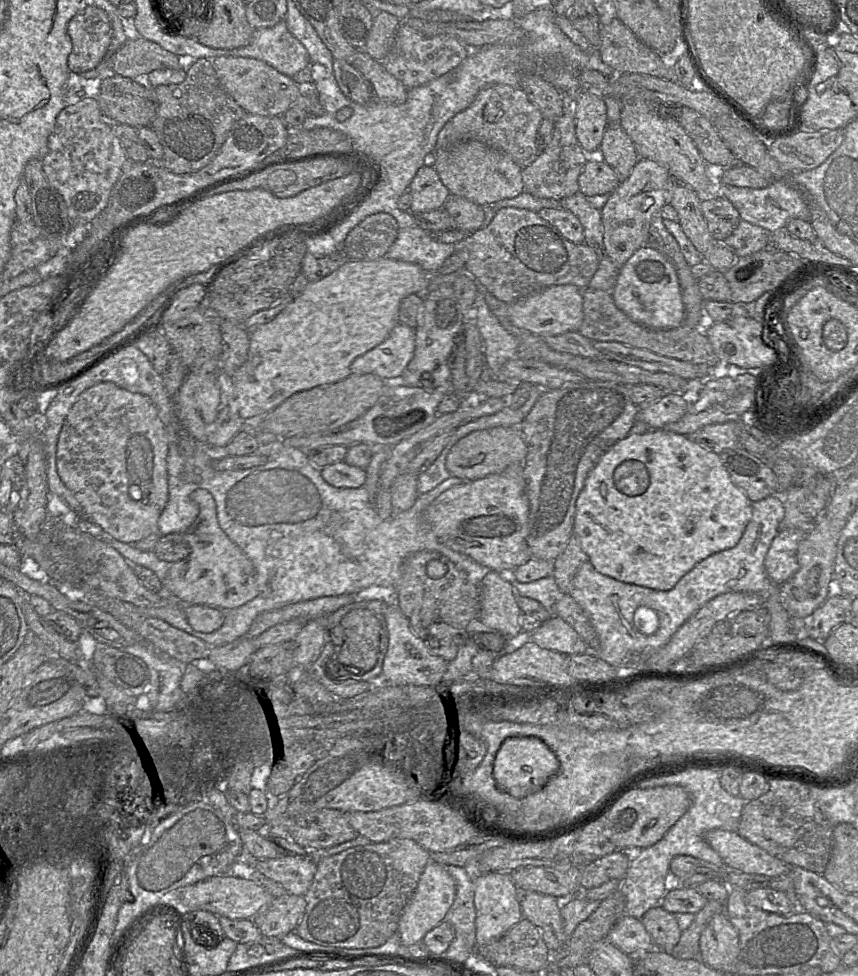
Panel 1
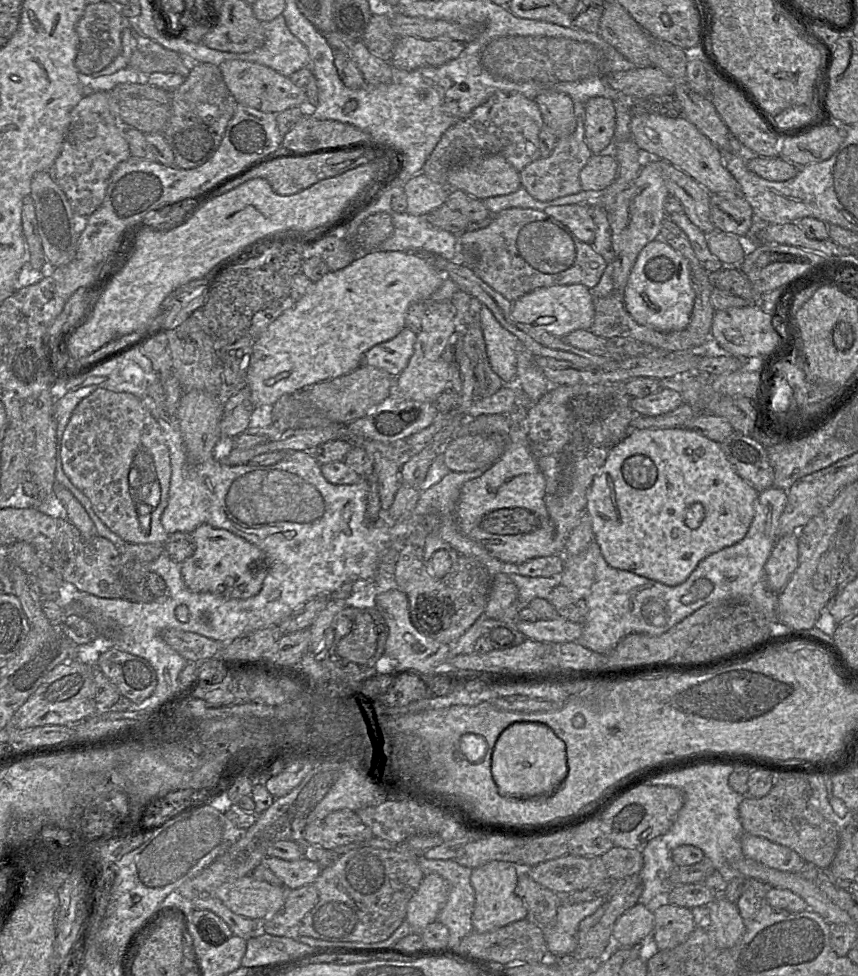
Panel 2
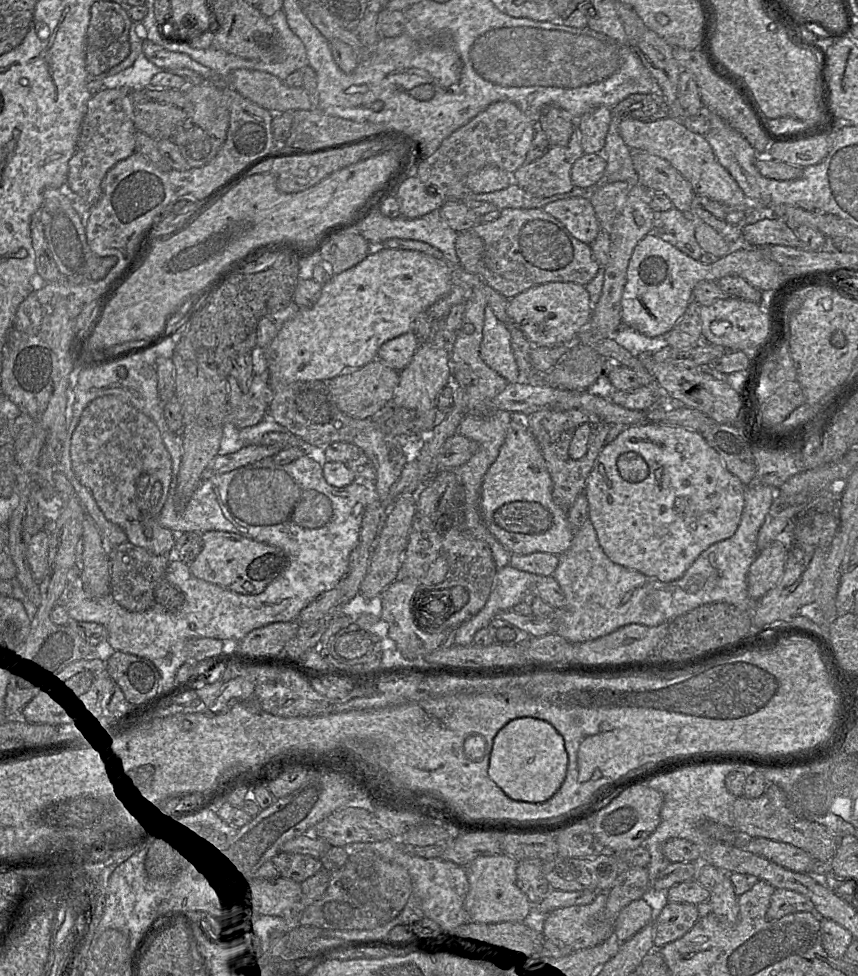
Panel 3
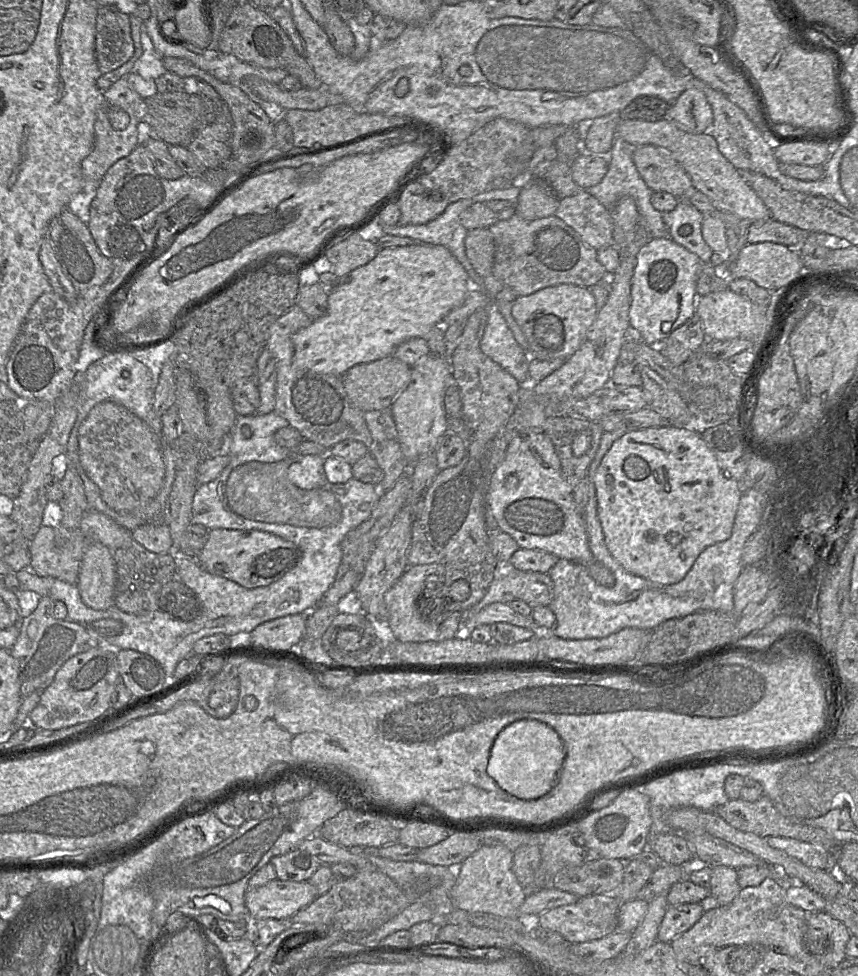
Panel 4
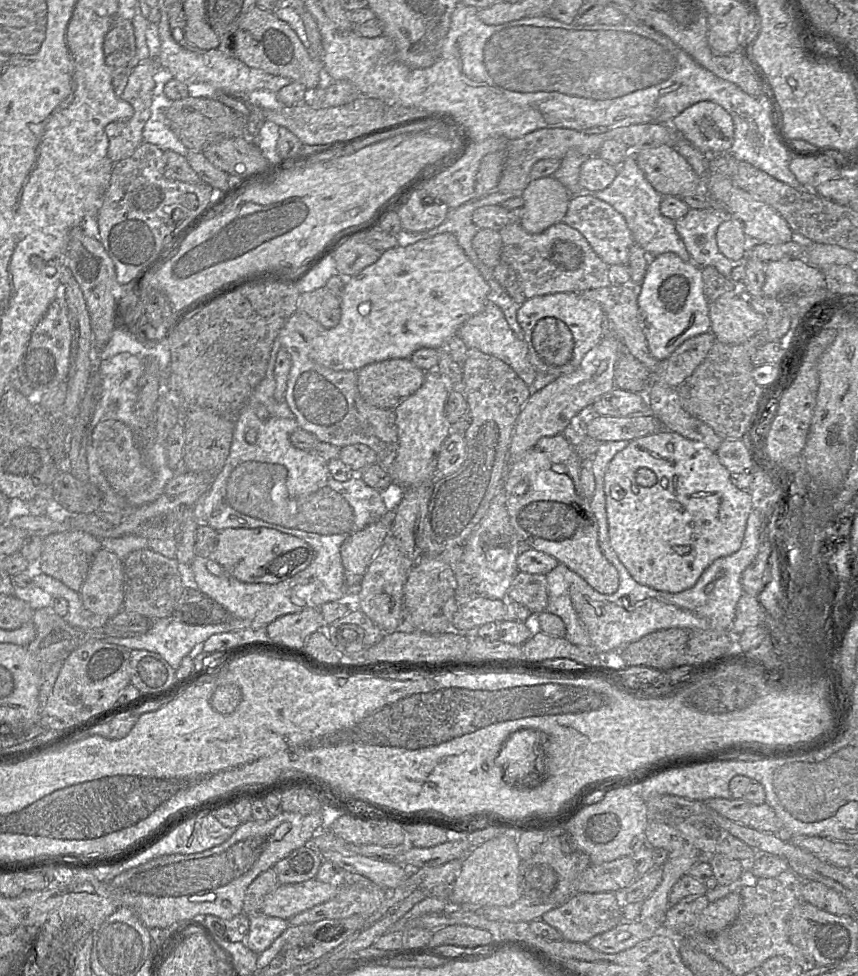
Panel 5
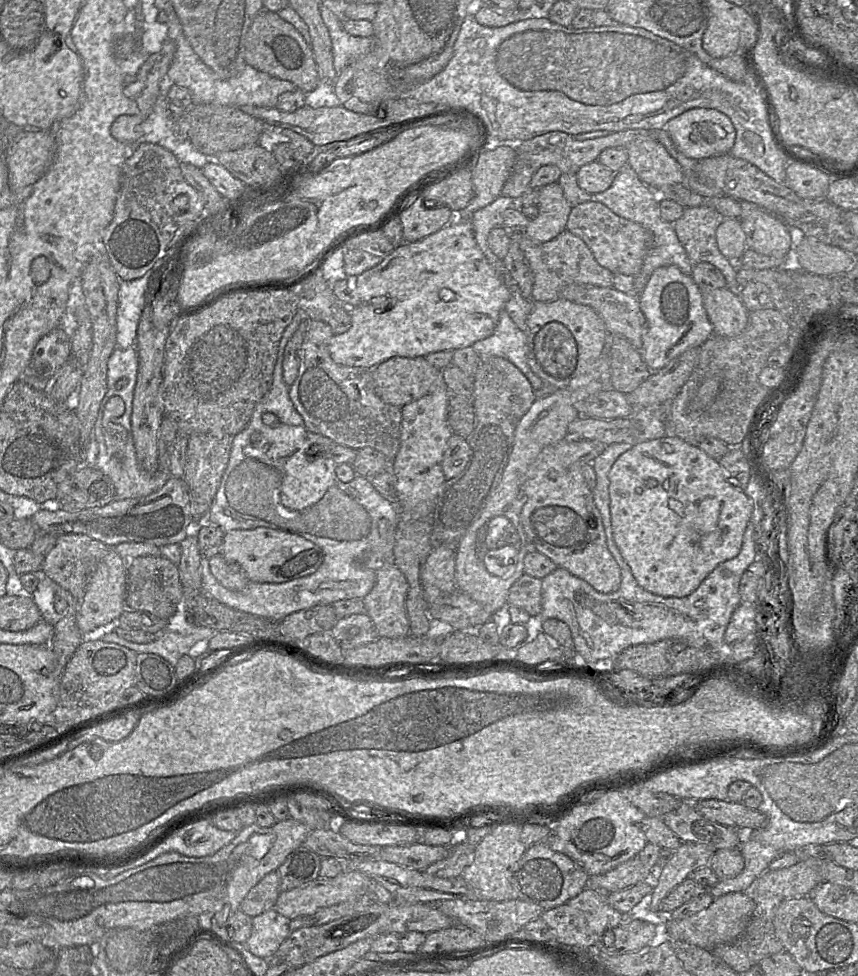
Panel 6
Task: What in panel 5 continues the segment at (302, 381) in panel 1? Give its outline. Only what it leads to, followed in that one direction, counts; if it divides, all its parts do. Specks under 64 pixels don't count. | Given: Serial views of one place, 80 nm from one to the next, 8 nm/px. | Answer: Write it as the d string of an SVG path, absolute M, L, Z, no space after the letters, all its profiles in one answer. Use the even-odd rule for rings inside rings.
M445 232L417 242L410 242L408 240L404 240L403 238L402 242L397 247L383 251L378 261L367 266L360 273L346 279L343 292L339 297L341 304L341 320L336 327L324 329L320 335L312 341L310 357L315 362L336 371L357 371L365 365L388 359L410 359L411 355L420 348L443 348L446 342L452 336L457 334L457 331L462 324L464 324L472 316L483 311L485 304L488 301L487 296L489 291L490 286L488 282L465 254L454 234Z

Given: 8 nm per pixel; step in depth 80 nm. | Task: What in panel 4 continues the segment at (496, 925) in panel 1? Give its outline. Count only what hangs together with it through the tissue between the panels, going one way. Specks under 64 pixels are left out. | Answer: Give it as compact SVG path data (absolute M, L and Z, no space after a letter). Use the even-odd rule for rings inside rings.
M481 845L457 867L457 880L450 891L454 908L517 917L526 893L512 871L513 852L504 846Z

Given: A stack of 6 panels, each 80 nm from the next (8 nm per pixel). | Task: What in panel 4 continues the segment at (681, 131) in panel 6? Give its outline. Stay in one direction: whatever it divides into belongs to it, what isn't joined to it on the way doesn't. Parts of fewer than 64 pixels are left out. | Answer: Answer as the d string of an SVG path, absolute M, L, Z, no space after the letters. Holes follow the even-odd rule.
M688 89L670 108L670 120L687 133L709 133L713 122L713 111L703 92Z

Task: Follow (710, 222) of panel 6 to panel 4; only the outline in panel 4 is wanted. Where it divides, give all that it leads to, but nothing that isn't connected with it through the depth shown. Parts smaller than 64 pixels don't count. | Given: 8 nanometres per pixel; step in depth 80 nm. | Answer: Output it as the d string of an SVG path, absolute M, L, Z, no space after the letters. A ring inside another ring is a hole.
M679 201L674 210L663 212L669 238L710 265L712 249L702 237L705 216L688 201Z

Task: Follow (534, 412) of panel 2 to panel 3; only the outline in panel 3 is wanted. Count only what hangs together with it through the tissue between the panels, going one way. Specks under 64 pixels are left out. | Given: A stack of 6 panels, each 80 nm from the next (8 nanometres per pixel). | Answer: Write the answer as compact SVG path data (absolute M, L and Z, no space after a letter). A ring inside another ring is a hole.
M578 409L566 411L541 410L526 416L526 425L536 439L545 459L553 482L552 496L554 502L563 510L568 511L576 498L584 492L586 480L606 445L606 436L610 425L601 421L596 415ZM582 424L591 425L591 433L586 455L574 460L569 455L569 447L576 430Z

